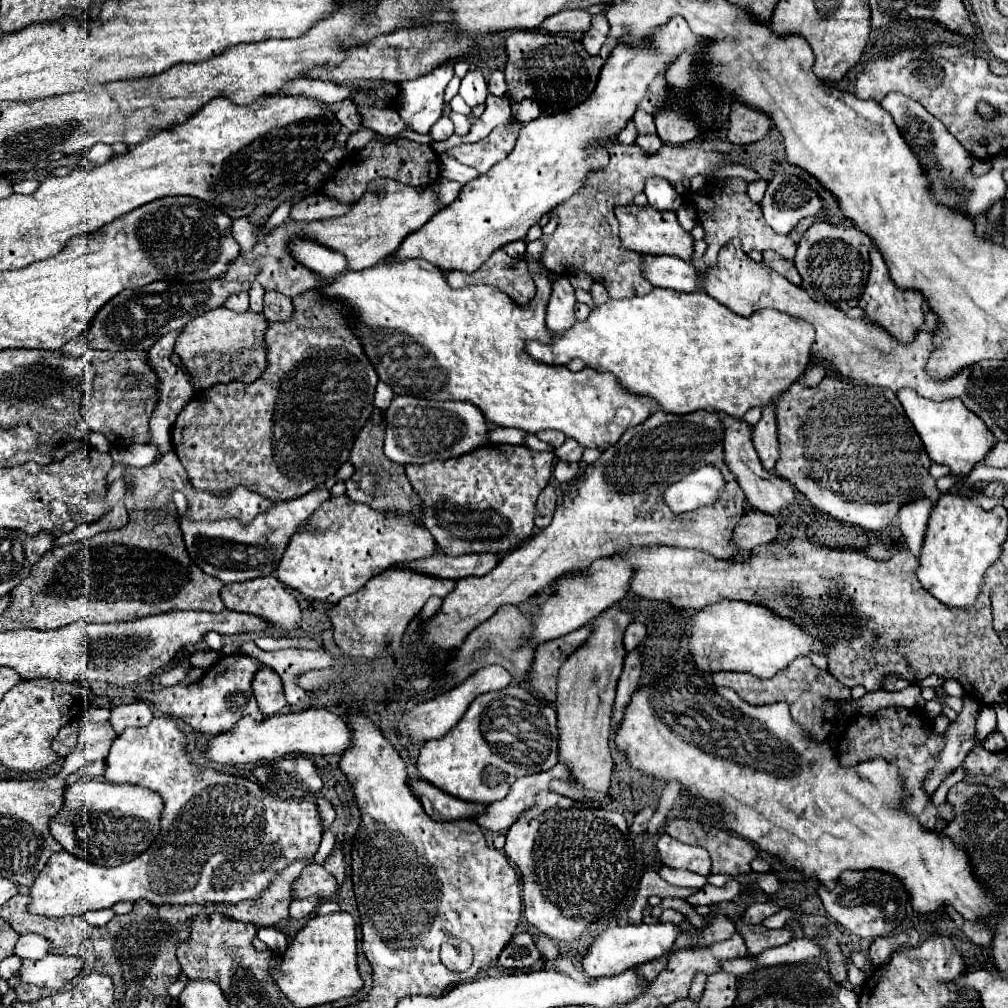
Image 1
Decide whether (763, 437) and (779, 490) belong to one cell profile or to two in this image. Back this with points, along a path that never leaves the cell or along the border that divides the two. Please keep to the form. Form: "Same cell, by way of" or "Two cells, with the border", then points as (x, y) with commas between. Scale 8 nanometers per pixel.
Two cells, with the border (752, 427), (751, 436), (754, 447), (758, 452), (758, 457), (760, 457), (760, 461), (762, 462), (764, 469), (767, 469), (771, 472), (774, 471)

